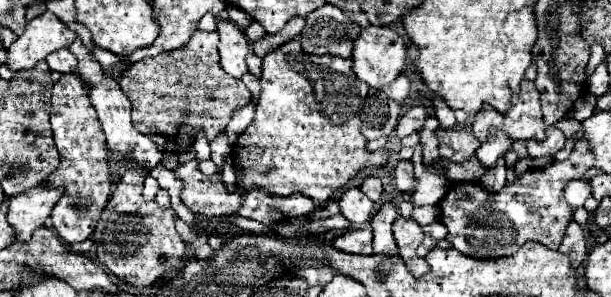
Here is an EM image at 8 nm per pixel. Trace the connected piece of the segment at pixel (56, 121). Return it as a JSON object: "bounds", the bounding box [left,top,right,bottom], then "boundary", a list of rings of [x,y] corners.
{"bounds":[48,74,112,242],"boundary":[[[64,74],[52,88],[50,98],[50,124],[54,132],[54,142],[60,152],[60,166],[50,174],[48,186],[64,186],[64,198],[52,210],[52,226],[56,234],[68,242],[86,240],[98,220],[106,202],[110,198],[112,180],[108,168],[108,148],[104,144],[104,134],[98,126],[96,110],[88,100],[86,84],[76,74]]]}

